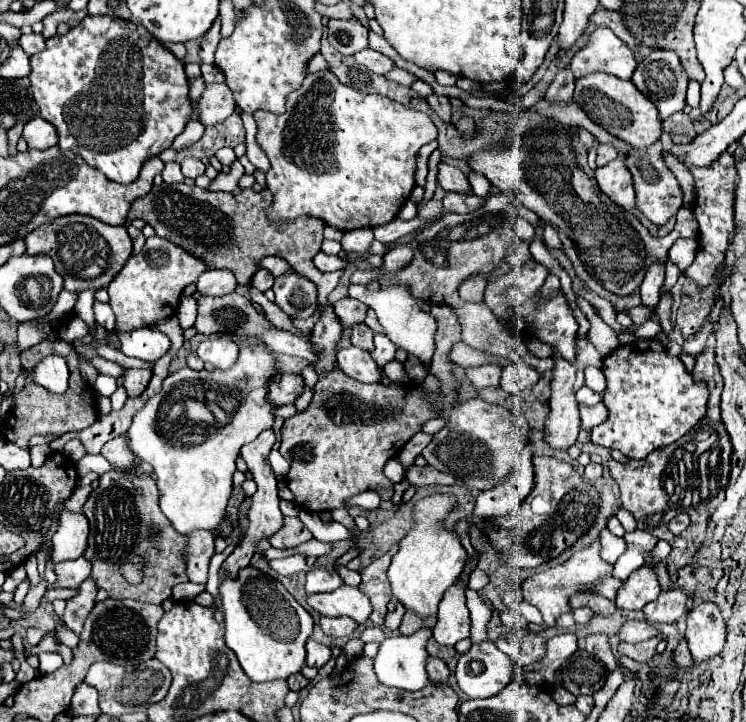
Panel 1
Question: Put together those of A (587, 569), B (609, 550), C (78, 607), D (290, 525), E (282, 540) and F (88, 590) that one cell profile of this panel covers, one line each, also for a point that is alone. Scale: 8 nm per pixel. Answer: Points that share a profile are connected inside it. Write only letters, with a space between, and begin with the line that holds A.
A
B
C F
D E

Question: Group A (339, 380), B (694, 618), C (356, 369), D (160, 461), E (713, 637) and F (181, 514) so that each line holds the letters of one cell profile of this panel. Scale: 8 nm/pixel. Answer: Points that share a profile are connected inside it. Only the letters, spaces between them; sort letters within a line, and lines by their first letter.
A
B E
C
D F

